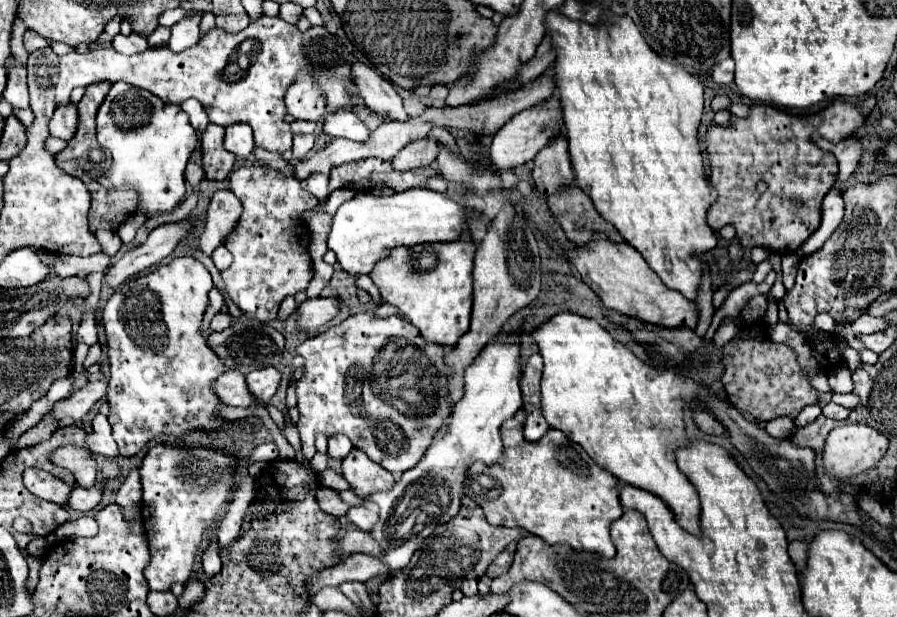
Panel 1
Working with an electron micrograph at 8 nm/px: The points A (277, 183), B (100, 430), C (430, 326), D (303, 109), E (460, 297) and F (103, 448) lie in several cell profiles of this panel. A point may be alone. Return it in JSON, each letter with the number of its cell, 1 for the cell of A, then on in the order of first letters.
{"A":1,"B":2,"C":3,"D":4,"E":3,"F":2}

